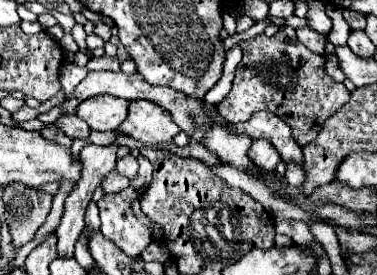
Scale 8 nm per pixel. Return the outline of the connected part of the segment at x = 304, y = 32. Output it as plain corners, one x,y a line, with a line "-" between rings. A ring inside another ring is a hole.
304,26
304,28
298,28
296,30
296,36
298,36
298,42
302,42
308,50
312,50
316,54
324,54
326,36
322,36
320,32
312,30
310,26

